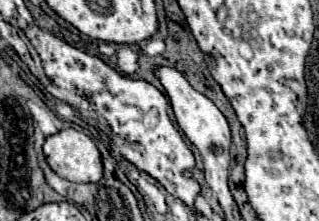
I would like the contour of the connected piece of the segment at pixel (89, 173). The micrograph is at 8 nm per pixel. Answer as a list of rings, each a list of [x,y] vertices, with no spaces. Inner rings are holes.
[[[69,127],[43,143],[49,167],[73,183],[97,183],[103,177],[103,163],[97,145],[81,131]]]

